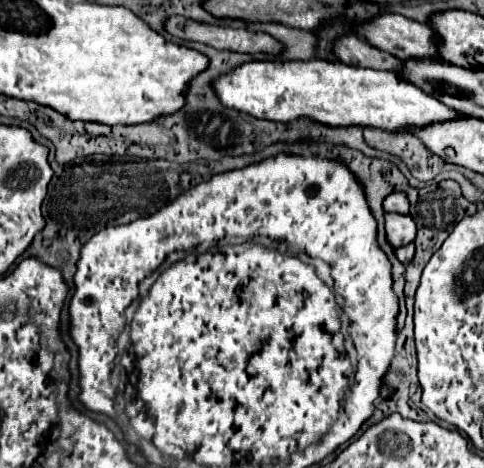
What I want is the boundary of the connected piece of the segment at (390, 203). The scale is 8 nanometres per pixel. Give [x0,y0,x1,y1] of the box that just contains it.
[383,191,409,215]

